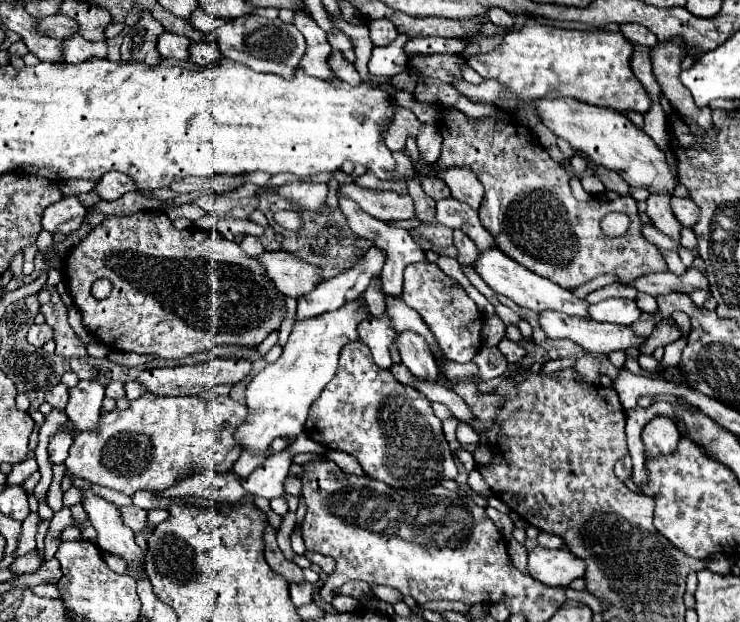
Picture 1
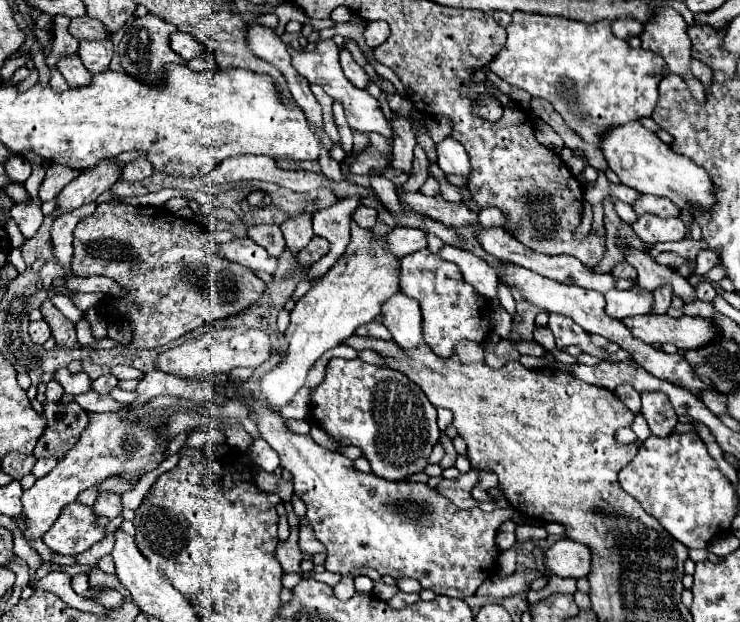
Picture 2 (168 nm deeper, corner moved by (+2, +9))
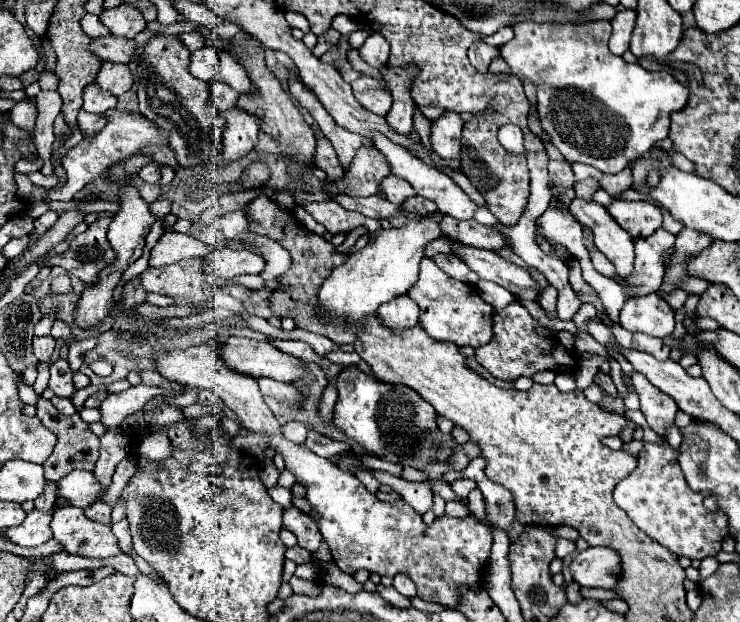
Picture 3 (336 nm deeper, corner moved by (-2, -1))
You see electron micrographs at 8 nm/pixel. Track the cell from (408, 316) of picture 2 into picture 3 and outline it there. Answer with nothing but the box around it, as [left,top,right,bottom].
[377,296,419,330]

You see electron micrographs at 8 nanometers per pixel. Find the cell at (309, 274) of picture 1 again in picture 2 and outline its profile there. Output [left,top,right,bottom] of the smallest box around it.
[217,238,277,274]

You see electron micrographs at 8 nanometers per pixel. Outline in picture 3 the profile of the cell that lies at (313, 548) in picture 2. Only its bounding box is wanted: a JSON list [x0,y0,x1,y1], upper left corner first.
[283,506,321,554]

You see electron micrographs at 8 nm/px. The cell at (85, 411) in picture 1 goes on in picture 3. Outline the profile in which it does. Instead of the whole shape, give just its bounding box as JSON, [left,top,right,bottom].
[49,360,75,398]

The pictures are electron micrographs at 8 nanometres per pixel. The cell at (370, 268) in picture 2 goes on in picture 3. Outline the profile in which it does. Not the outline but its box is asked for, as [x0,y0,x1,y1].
[319,216,441,320]

